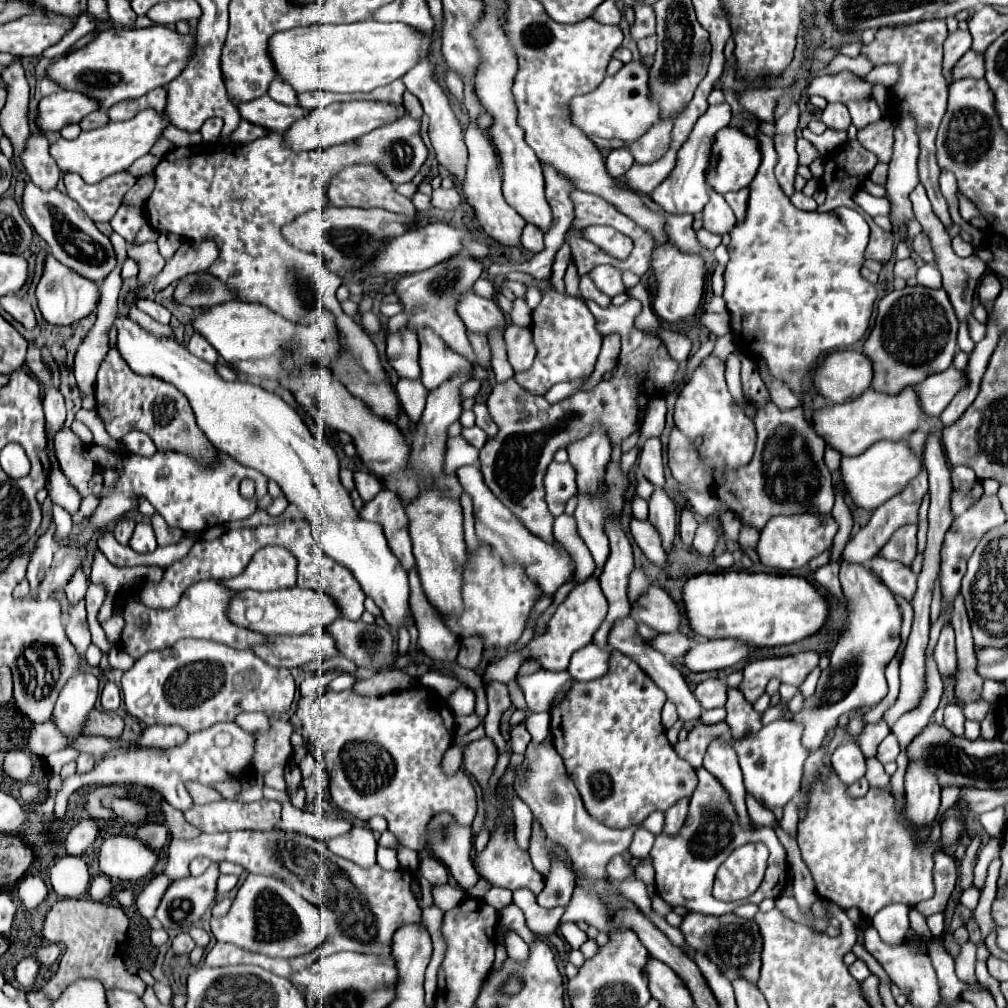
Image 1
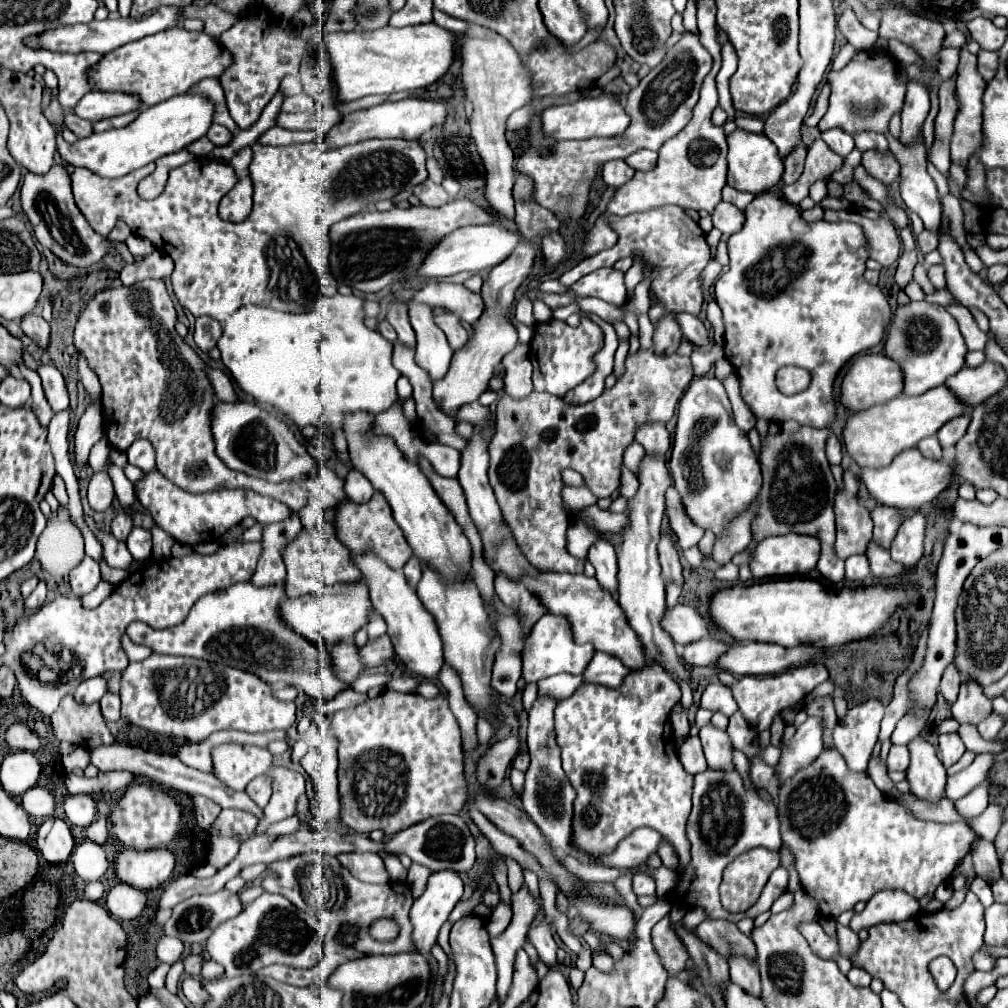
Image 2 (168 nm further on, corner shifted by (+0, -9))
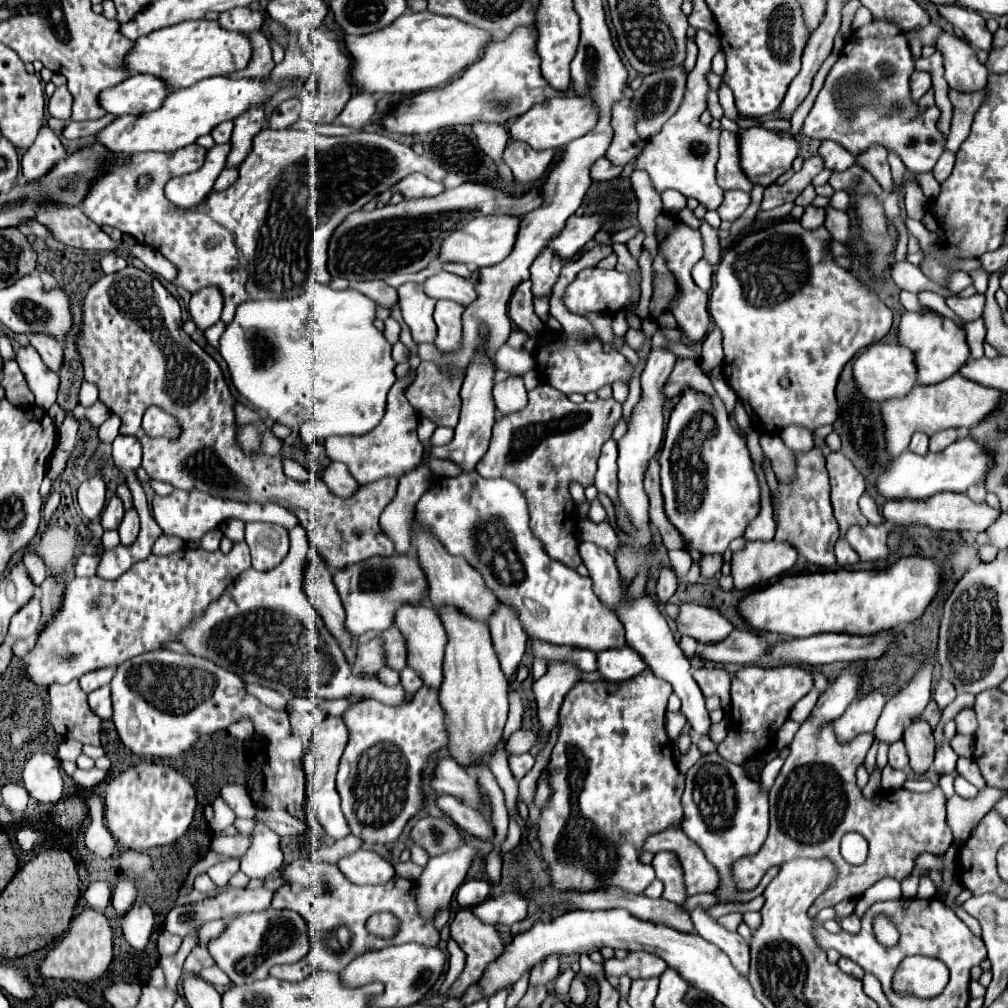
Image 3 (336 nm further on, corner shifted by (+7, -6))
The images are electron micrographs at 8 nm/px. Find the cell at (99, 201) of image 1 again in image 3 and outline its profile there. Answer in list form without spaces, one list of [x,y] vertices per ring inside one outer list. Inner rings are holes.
[[[264,129],[254,137],[254,149],[238,169],[238,179],[232,187],[222,193],[212,193],[208,201],[189,211],[180,209],[164,197],[164,185],[172,177],[198,171],[202,167],[202,151],[206,149],[194,143],[174,153],[138,153],[132,155],[130,161],[112,161],[108,173],[94,183],[82,207],[96,225],[116,227],[122,233],[130,233],[138,243],[156,247],[180,271],[174,285],[180,285],[190,293],[196,293],[208,285],[218,285],[224,293],[224,323],[234,319],[236,307],[244,301],[296,297],[304,291],[308,279],[328,285],[332,277],[326,269],[326,245],[330,233],[334,233],[334,229],[350,213],[362,209],[362,205],[366,205],[378,193],[392,189],[392,185],[410,173],[418,171],[434,181],[444,181],[446,177],[446,171],[438,163],[426,155],[416,155],[410,147],[400,145],[386,135],[356,131],[348,137],[326,137],[318,131]],[[144,175],[150,177],[150,181],[144,189],[138,189],[138,177]]]

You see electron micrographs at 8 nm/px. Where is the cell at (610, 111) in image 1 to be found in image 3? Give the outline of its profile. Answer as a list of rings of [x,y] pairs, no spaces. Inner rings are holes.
[[[556,97],[538,105],[532,105],[530,111],[526,111],[522,117],[518,117],[510,127],[510,137],[514,141],[524,141],[532,149],[558,149],[566,143],[586,135],[594,129],[598,121],[596,107],[590,99],[582,97]]]

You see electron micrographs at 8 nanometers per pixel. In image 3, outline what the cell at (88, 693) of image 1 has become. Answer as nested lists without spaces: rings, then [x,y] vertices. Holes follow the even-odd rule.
[[[106,667],[106,669],[90,671],[90,673],[86,673],[86,675],[80,677],[80,687],[82,687],[84,693],[90,693],[90,691],[94,691],[94,689],[110,683],[112,677],[114,677],[114,673],[116,673],[116,667]]]

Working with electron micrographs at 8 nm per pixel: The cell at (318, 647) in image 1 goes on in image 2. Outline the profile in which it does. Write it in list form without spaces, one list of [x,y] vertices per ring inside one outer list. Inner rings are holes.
[[[349,642],[335,644],[333,648],[329,648],[329,656],[331,656],[333,672],[337,672],[337,678],[345,680],[345,684],[353,682],[359,676],[359,672],[365,668],[357,656],[355,644]]]

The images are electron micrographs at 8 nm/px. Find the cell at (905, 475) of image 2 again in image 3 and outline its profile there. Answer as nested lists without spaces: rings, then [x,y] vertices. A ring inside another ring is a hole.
[[[968,435],[958,437],[948,449],[940,453],[926,453],[916,455],[912,451],[904,451],[894,459],[894,463],[878,477],[876,487],[886,499],[928,499],[936,493],[966,493],[972,485],[982,485],[986,475],[994,465],[994,457],[974,439]]]

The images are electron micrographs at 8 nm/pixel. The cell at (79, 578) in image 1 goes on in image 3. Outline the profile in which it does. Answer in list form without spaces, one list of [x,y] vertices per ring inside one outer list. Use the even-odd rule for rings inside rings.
[[[88,553],[80,555],[80,559],[76,563],[76,575],[78,577],[92,577],[92,575],[96,575],[98,561],[100,561],[98,555],[88,555]]]

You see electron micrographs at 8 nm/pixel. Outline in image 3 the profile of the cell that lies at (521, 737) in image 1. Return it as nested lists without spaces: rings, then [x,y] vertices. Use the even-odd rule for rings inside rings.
[[[522,753],[522,755],[510,755],[510,771],[516,779],[522,779],[534,765],[534,755],[532,753]]]

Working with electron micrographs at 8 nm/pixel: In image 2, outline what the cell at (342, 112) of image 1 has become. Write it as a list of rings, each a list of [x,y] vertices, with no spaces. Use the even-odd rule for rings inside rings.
[[[407,98],[399,102],[383,102],[379,106],[357,110],[341,118],[341,124],[333,126],[327,136],[321,140],[325,148],[343,148],[349,144],[357,144],[361,140],[369,138],[405,138],[405,140],[417,140],[421,134],[429,132],[431,126],[443,124],[445,116],[449,112],[449,106],[443,100],[425,100],[425,98]]]

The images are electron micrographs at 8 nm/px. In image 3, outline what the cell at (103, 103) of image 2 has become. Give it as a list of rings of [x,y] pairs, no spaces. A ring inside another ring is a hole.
[[[134,73],[134,77],[122,81],[116,87],[104,89],[100,95],[100,105],[112,115],[126,115],[126,113],[146,113],[158,109],[162,101],[172,93],[162,79],[154,75]]]

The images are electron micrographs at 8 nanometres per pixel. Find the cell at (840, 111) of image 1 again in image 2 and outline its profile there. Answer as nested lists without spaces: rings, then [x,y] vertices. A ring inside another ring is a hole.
[[[829,128],[829,130],[821,132],[821,138],[829,144],[829,148],[831,148],[833,152],[837,152],[837,154],[843,156],[843,158],[855,148],[853,136],[849,136],[847,132],[841,132],[841,128]]]

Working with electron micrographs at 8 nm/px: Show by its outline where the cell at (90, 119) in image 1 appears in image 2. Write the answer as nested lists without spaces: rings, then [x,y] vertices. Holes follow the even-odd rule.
[[[65,114],[65,126],[73,132],[73,134],[77,134],[79,138],[85,138],[85,136],[91,136],[93,134],[93,122],[89,122],[89,120],[83,120],[83,118],[77,118],[77,116],[73,116],[73,114]]]

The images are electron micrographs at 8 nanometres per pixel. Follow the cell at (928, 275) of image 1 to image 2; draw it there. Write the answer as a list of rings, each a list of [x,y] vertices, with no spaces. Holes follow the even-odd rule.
[[[931,266],[929,268],[929,280],[935,288],[945,288],[945,272],[943,266]]]

